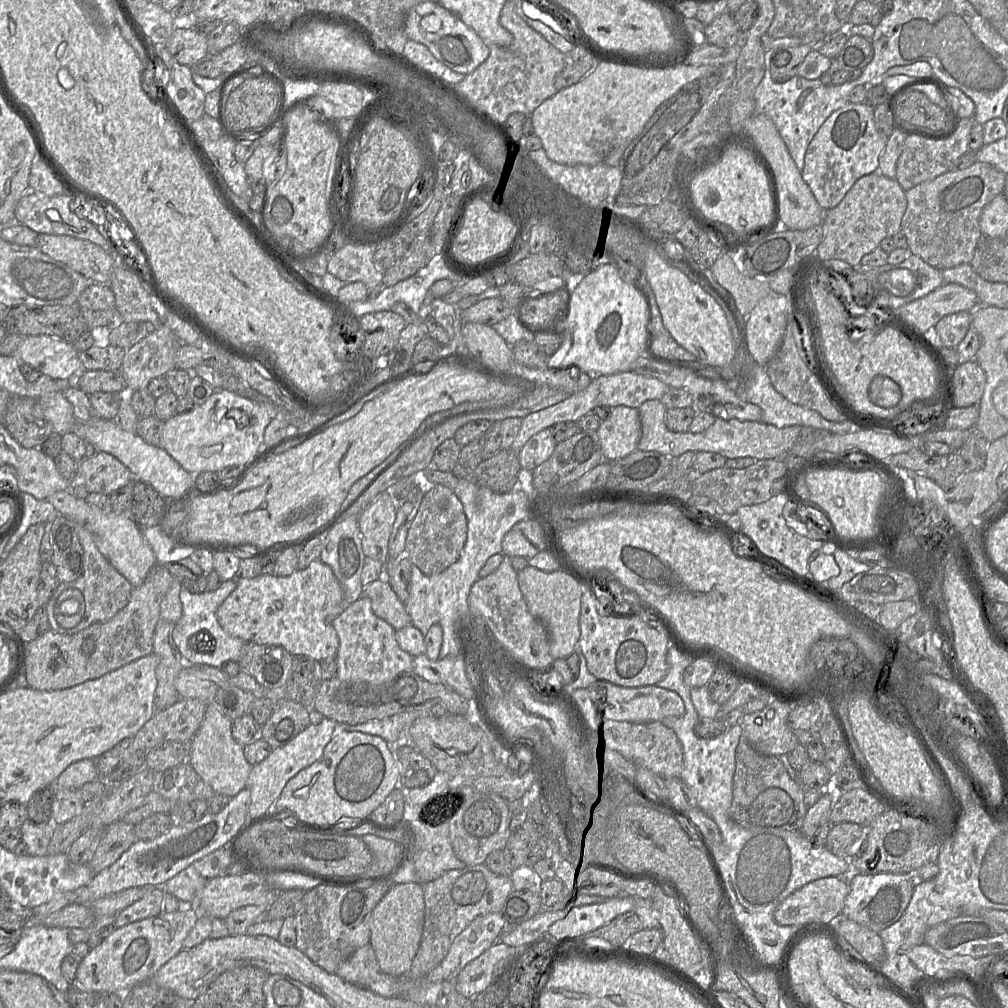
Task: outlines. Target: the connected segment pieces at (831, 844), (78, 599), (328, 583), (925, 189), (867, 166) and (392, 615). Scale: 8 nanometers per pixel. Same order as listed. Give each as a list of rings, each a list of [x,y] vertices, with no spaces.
[[[840,822],[832,826],[826,846],[837,856],[850,859],[866,847],[868,825]]]
[[[76,524],[84,551],[84,572],[72,582],[59,583],[45,605],[50,629],[64,635],[76,634],[94,623],[111,620],[129,602],[133,586],[99,551],[93,535],[83,525]]]
[[[320,560],[310,563],[306,569],[298,569],[289,576],[259,575],[237,582],[234,591],[222,602],[216,612],[221,627],[231,636],[245,642],[279,646],[293,656],[306,656],[322,661],[336,658],[339,638],[332,625],[343,610],[344,592],[332,569]]]
[[[976,162],[967,168],[953,169],[905,191],[907,208],[901,221],[901,230],[907,238],[911,253],[939,270],[970,263],[982,235],[979,226],[982,210],[1003,193],[1006,179],[1007,174],[999,169],[988,163]]]
[[[849,102],[826,119],[808,145],[804,167],[801,171],[803,180],[822,208],[825,210],[835,208],[859,178],[878,171],[879,158],[885,149],[887,140],[888,137],[879,131],[875,123],[874,107],[867,103]]]
[[[385,574],[384,578],[365,585],[362,595],[370,599],[373,612],[395,630],[412,625],[405,604],[385,580]]]

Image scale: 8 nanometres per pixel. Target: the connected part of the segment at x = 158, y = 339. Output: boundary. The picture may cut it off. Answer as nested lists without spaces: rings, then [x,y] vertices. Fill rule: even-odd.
[[[163,325],[128,349],[120,369],[127,388],[133,391],[147,389],[152,379],[165,377],[167,372],[176,368],[174,352],[178,343],[176,335]]]

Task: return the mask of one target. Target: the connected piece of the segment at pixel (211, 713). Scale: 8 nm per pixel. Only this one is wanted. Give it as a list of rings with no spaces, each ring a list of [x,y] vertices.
[[[207,704],[205,717],[188,743],[188,760],[200,778],[216,794],[234,797],[246,787],[252,769],[244,756],[243,746],[232,736],[232,721],[212,704]]]

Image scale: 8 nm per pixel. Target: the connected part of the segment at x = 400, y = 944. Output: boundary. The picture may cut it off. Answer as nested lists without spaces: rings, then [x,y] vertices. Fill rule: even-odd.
[[[420,883],[394,884],[375,906],[369,920],[370,941],[382,972],[400,977],[407,975],[422,937],[425,901]]]

